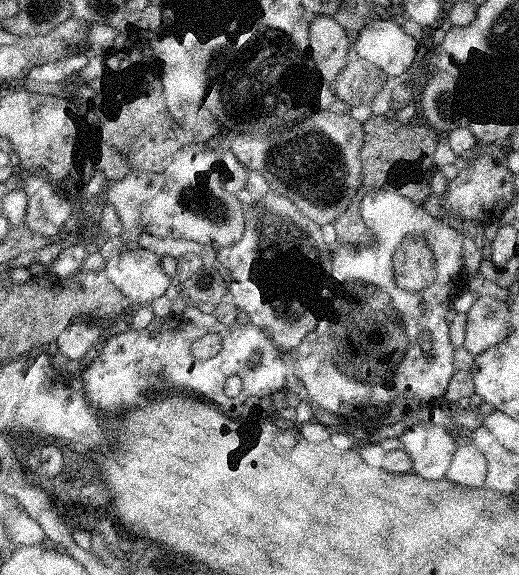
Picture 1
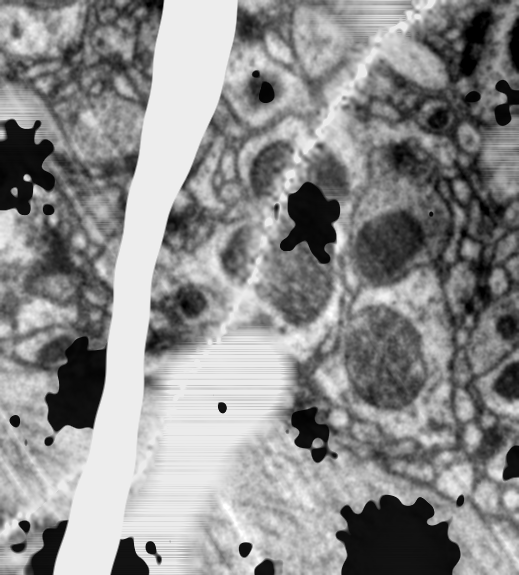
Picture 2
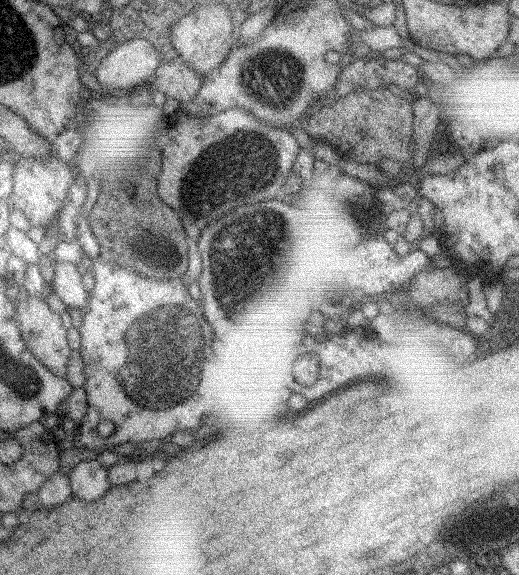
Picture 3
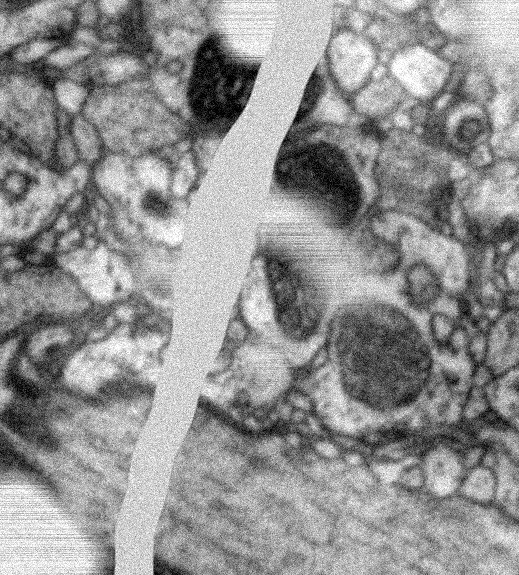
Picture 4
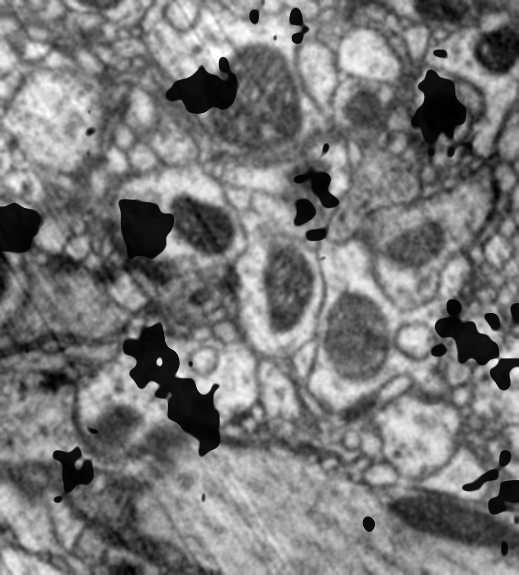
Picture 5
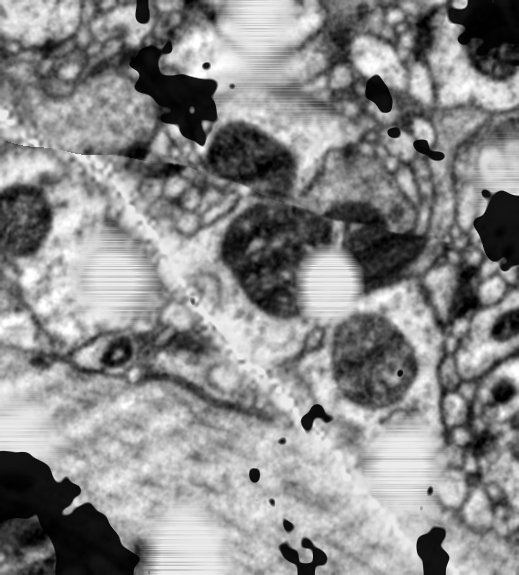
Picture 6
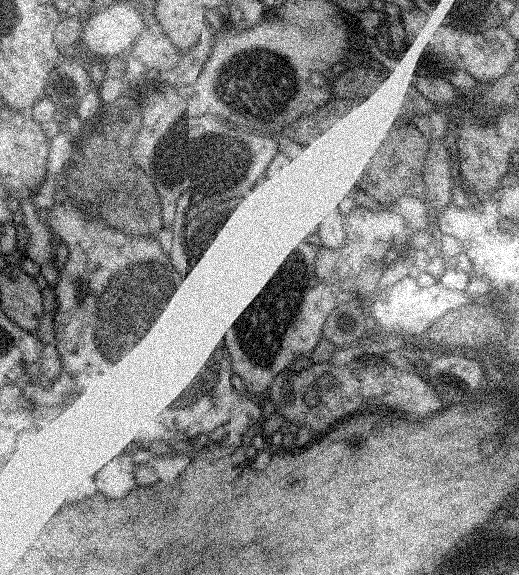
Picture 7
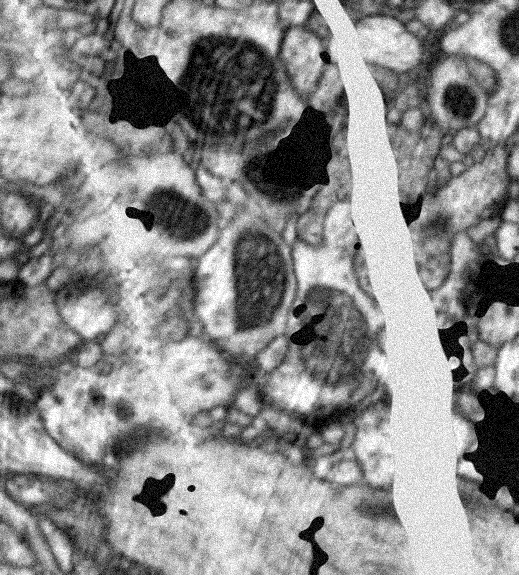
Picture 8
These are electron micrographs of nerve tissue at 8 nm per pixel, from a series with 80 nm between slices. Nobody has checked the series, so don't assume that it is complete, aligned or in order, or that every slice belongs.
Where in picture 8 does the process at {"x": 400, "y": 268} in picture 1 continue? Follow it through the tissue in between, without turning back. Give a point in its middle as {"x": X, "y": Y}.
{"x": 481, "y": 192}

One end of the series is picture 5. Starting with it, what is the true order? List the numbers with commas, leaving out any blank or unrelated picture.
5, 8, 1, 4, 7, 3, 2, 6

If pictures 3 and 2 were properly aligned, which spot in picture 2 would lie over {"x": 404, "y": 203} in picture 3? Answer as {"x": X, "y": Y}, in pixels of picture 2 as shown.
{"x": 86, "y": 206}

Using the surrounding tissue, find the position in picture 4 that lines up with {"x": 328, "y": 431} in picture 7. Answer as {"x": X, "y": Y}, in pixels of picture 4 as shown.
{"x": 218, "y": 411}

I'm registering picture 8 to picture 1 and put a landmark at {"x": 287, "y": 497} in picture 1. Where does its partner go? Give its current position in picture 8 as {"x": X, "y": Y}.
{"x": 237, "y": 509}

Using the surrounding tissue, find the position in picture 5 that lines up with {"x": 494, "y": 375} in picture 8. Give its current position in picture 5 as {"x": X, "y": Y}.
{"x": 465, "y": 394}

